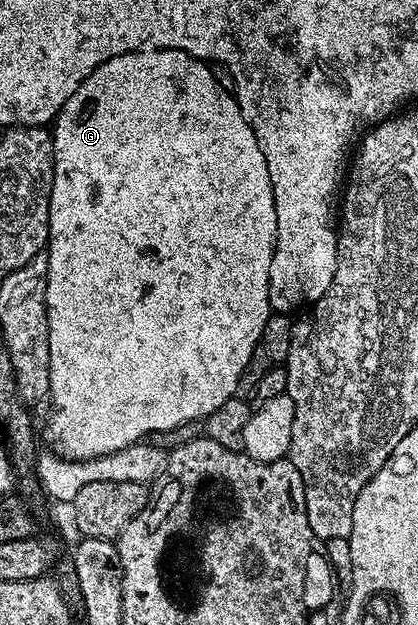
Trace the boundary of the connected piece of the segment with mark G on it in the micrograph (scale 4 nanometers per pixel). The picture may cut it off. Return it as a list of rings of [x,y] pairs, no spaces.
[[[132,51],[109,59],[99,69],[95,69],[67,97],[63,109],[57,115],[51,127],[53,137],[53,184],[51,185],[51,201],[49,202],[49,241],[47,254],[47,329],[49,330],[49,344],[51,345],[51,389],[49,399],[53,403],[53,412],[49,415],[49,424],[45,427],[45,439],[49,442],[48,450],[63,459],[98,459],[104,455],[115,453],[119,449],[127,449],[133,443],[142,440],[156,431],[175,431],[186,425],[193,425],[198,421],[208,419],[223,401],[234,398],[239,385],[239,377],[243,369],[247,369],[247,361],[251,361],[251,353],[261,342],[263,325],[267,325],[271,314],[269,306],[269,274],[271,273],[271,257],[273,247],[277,243],[277,222],[275,221],[275,197],[271,189],[271,177],[267,173],[267,161],[263,161],[263,149],[259,149],[259,141],[255,141],[255,133],[251,125],[243,117],[237,104],[236,94],[229,91],[217,79],[209,79],[214,68],[206,60],[196,59],[182,51]]]

